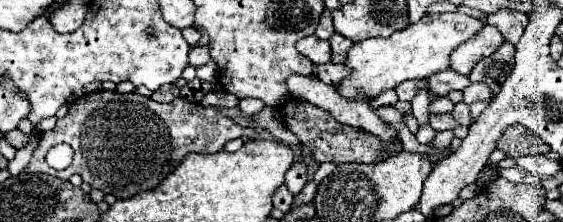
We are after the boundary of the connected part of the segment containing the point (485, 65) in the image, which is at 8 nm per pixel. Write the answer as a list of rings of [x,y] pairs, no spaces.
[[[504,42],[496,54],[490,58],[480,60],[474,70],[470,72],[472,82],[484,82],[492,88],[492,94],[498,94],[502,82],[508,78],[514,66],[514,46],[510,42]]]

